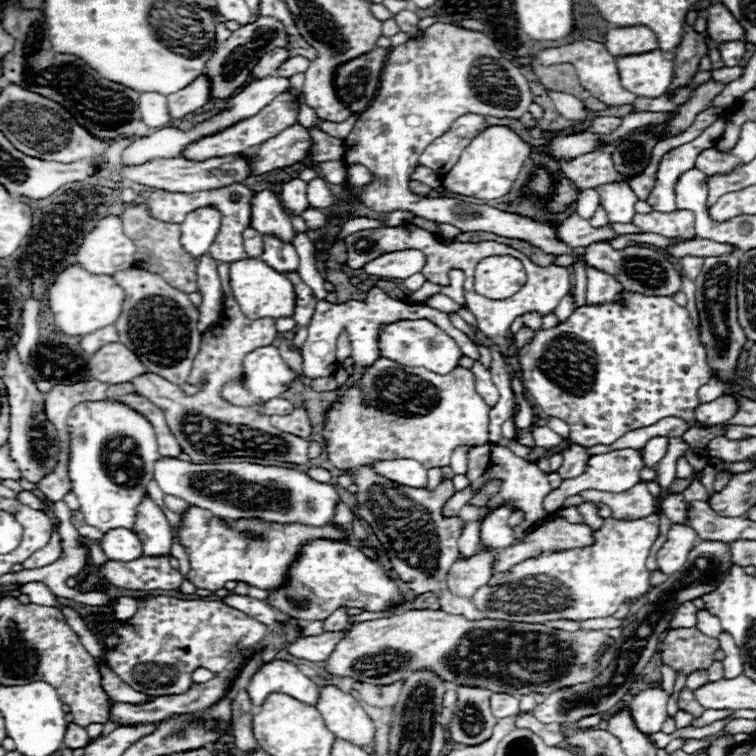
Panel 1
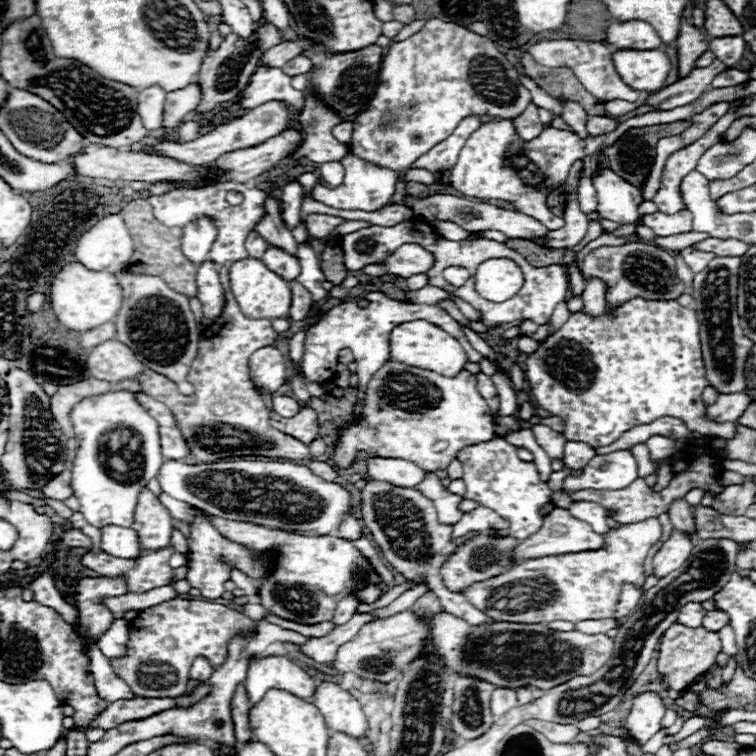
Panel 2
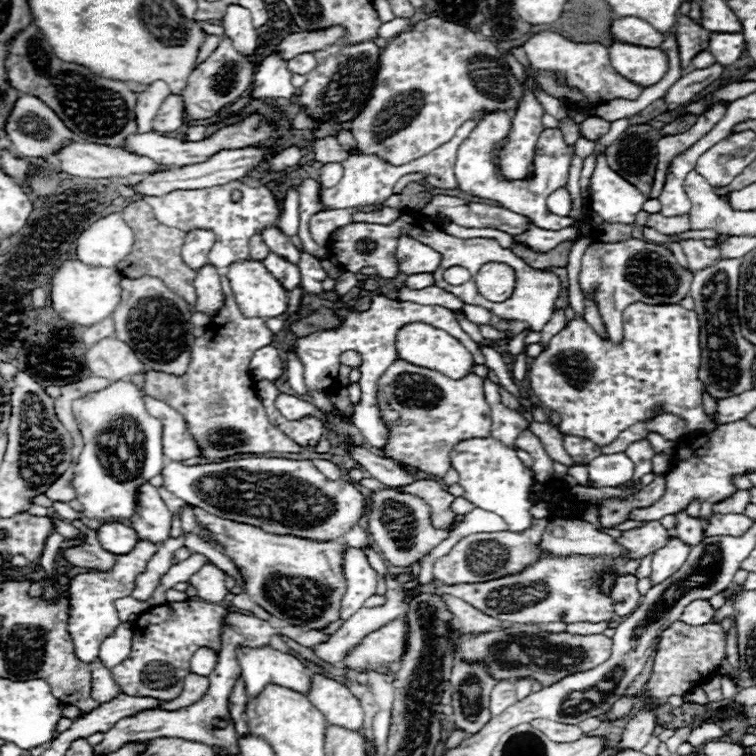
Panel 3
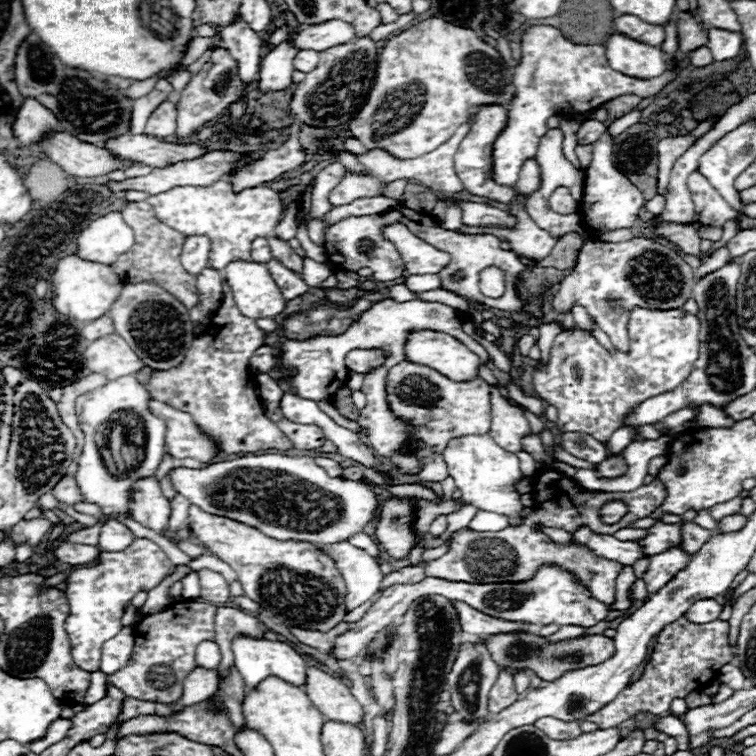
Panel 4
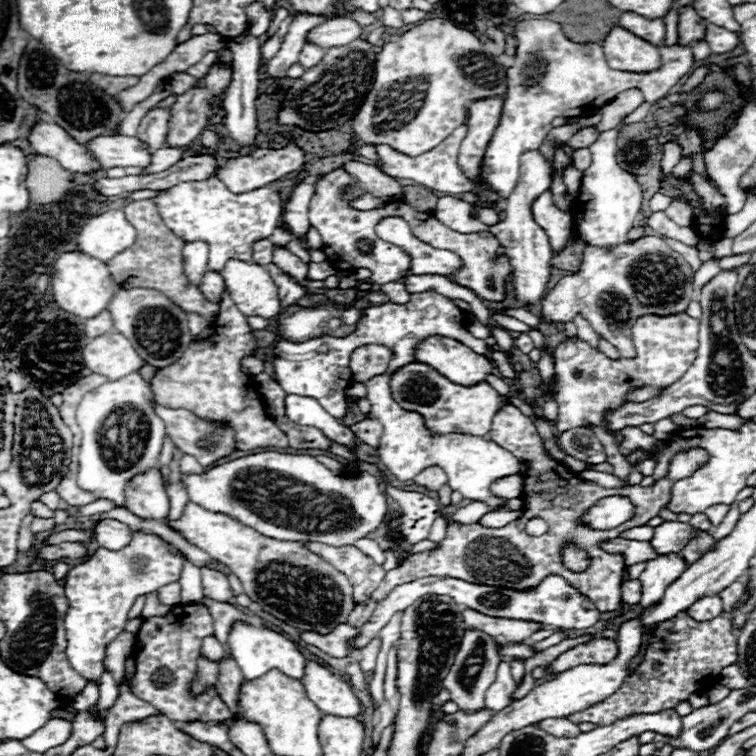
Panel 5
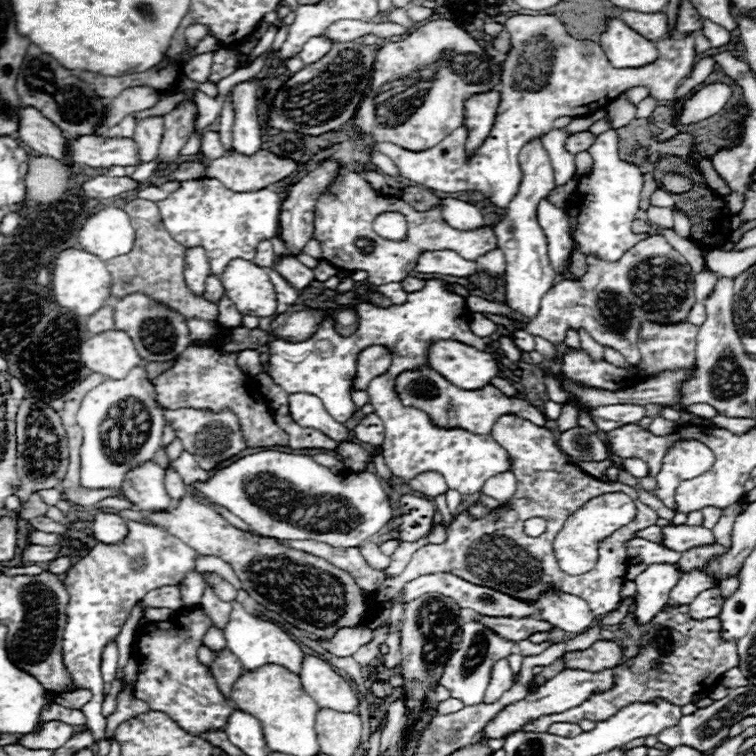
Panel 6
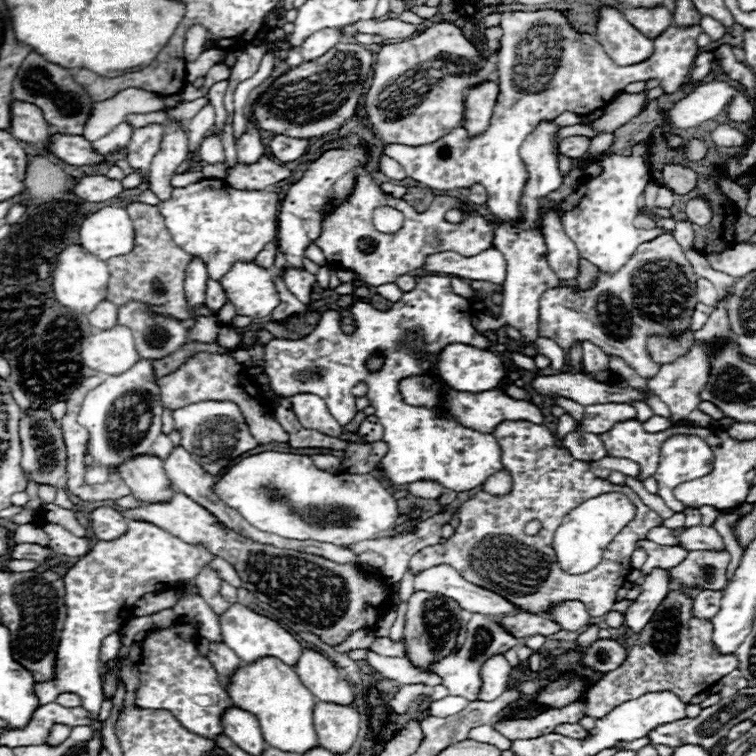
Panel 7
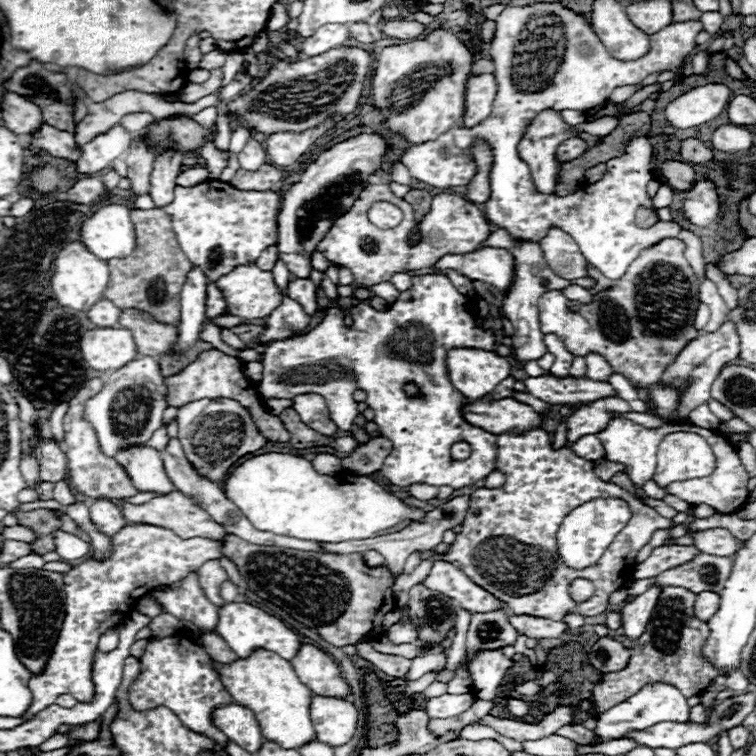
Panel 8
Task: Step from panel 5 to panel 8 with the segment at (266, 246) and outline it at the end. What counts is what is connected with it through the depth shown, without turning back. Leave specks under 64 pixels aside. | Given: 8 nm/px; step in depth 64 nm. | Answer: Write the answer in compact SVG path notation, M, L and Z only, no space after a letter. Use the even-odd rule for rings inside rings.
M270 246L270 248L266 248L262 252L262 256L258 258L258 264L256 266L262 268L262 270L272 270L276 262L278 262L278 250L276 250L276 246Z

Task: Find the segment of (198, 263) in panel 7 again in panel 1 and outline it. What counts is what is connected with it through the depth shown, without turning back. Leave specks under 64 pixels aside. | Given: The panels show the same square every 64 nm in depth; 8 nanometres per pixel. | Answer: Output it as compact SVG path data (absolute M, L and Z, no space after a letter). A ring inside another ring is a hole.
M196 210L182 222L182 246L192 258L200 258L208 252L220 228L220 216L216 210Z

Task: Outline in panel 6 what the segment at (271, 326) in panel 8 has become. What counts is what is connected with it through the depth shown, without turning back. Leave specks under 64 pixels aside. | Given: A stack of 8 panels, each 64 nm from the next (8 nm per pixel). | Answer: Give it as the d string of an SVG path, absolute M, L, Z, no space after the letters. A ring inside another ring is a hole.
M270 270L270 278L272 278L272 284L274 284L276 294L278 294L278 308L276 308L276 314L284 314L290 306L296 304L298 292L296 292L276 270Z

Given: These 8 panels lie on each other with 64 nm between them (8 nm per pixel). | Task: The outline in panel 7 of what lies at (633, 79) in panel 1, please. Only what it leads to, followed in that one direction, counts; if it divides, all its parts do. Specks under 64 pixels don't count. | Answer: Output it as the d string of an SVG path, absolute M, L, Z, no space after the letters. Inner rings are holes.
M602 6L598 10L596 40L604 46L606 54L620 66L642 62L654 52L654 44L638 32L618 8Z

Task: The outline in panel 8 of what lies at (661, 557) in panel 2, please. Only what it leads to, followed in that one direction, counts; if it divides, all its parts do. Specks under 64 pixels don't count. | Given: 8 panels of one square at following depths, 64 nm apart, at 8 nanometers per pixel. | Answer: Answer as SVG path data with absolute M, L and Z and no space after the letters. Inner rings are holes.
M650 588L648 592L636 596L632 602L624 604L620 616L622 616L624 634L630 642L636 642L644 634L644 628L658 602L658 594L660 594L660 588Z

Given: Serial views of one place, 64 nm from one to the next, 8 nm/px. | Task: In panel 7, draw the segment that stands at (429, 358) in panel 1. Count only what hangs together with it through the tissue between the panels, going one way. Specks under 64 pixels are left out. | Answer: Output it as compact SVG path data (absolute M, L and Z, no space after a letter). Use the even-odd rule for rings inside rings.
M452 344L442 350L438 360L440 376L458 392L484 392L498 386L506 376L502 360L490 350Z

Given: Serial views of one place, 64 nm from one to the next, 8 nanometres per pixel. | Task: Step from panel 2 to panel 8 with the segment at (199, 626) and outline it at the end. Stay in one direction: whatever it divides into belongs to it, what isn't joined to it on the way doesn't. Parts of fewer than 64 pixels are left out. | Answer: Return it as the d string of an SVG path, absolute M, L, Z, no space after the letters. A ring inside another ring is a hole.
M178 632L170 638L152 640L144 654L140 656L140 674L128 690L130 704L136 712L150 710L158 704L170 708L180 722L198 734L204 734L216 740L220 746L226 746L226 736L212 724L212 710L222 704L230 704L232 696L224 690L218 674L210 666L208 654L194 644L184 632Z

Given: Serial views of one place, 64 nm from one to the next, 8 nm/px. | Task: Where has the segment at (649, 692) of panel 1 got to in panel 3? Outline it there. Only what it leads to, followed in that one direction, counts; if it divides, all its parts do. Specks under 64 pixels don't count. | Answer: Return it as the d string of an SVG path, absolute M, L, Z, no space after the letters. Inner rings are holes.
M642 710L638 712L626 726L626 732L618 744L618 748L628 748L628 750L642 750L646 742L652 738L652 730L656 728L656 716L652 710Z

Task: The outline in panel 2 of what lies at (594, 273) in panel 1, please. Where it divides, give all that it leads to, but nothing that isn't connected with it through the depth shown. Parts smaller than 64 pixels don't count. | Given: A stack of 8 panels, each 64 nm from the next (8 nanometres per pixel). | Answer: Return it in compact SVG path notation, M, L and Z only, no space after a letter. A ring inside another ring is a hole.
M588 280L584 294L582 294L582 302L584 302L584 312L590 316L600 316L606 308L606 300L604 300L604 292L606 292L606 284L602 280Z

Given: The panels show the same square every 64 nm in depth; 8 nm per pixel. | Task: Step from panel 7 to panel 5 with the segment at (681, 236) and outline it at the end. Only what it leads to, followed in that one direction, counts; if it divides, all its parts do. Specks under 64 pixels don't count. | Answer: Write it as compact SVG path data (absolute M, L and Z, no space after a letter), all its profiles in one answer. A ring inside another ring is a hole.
M672 200L672 204L666 208L666 214L678 226L692 226L692 208L686 200Z

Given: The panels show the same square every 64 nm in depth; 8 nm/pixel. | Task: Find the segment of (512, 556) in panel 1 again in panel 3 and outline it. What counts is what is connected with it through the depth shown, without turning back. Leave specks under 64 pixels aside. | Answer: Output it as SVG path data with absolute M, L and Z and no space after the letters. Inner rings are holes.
M554 520L544 530L542 548L556 554L588 554L588 556L610 556L618 558L628 550L604 532L598 532L590 522L584 520Z

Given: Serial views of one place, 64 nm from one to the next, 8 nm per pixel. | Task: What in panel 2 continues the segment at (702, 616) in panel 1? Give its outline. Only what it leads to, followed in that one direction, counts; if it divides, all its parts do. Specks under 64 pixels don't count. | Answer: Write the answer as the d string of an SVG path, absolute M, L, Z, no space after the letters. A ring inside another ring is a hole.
M717 610L708 611L704 617L702 626L707 630L717 632L727 624L728 620L729 616L726 612Z

